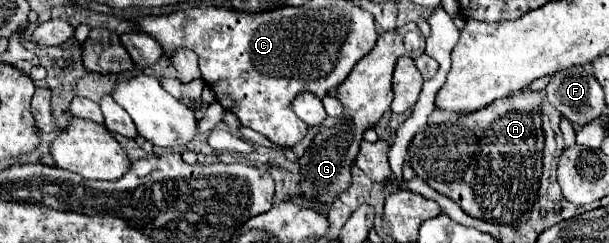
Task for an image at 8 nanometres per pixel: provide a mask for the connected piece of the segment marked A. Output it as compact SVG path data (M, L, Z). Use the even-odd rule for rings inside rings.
M523 88L457 120L427 126L409 144L411 168L433 190L457 202L469 216L493 224L519 226L537 200L535 192L543 172L545 134L539 114L541 98L537 96L541 94Z

